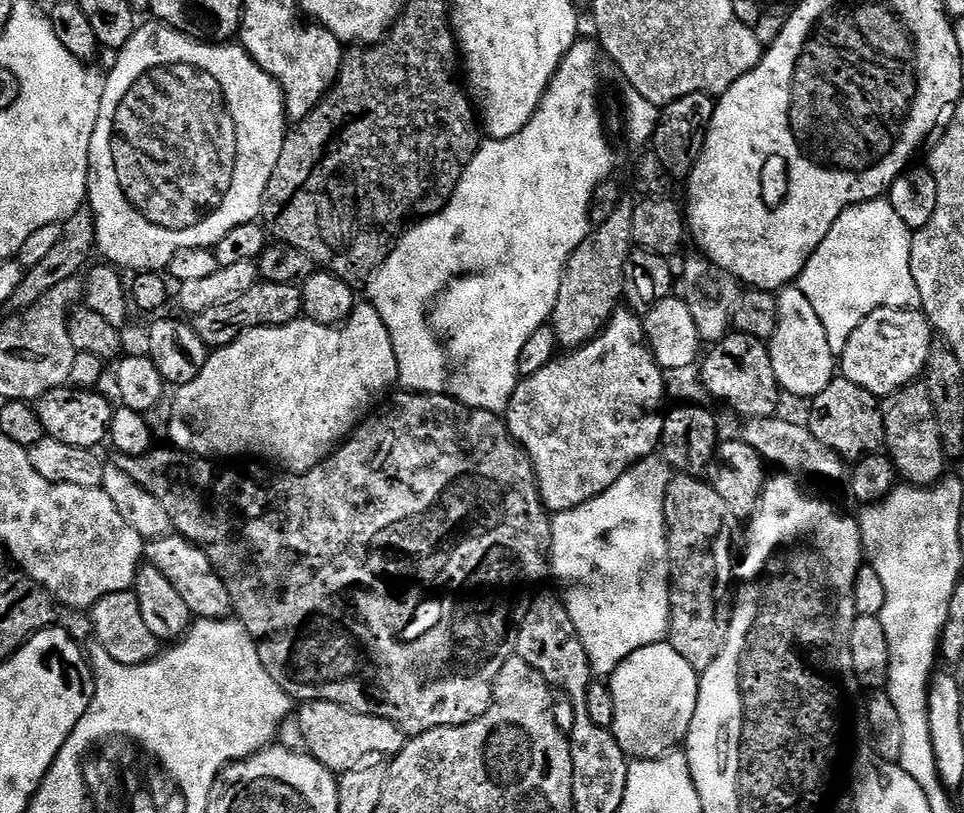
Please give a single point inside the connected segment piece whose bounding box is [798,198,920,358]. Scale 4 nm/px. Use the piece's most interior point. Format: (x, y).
(863, 265)

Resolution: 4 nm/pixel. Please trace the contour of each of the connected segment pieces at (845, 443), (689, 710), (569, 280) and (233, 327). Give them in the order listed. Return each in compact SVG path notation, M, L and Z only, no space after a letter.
M835 378L830 386L810 400L812 409L808 412L806 427L822 446L834 450L846 462L861 460L864 456L877 455L885 447L884 410L881 397L854 386L854 382Z
M661 642L651 644L642 650L634 650L630 658L626 658L616 667L610 677L612 690L612 737L618 742L625 756L632 760L656 760L683 745L688 739L690 722L694 722L694 710L698 706L698 690L700 689L700 673L674 650L671 644Z
M621 202L618 210L606 218L606 222L595 225L588 236L574 250L566 262L562 274L562 286L558 290L558 302L552 311L550 327L556 335L556 343L561 349L571 350L589 344L608 324L608 319L621 307L624 294L624 267L628 255L634 251L632 231L633 205Z
M258 282L246 290L246 294L238 294L228 304L210 306L210 310L202 310L202 314L191 317L192 329L202 338L209 350L224 348L231 340L235 340L242 332L250 328L273 328L286 326L290 322L301 319L304 307L302 294L297 286L278 286L278 282Z

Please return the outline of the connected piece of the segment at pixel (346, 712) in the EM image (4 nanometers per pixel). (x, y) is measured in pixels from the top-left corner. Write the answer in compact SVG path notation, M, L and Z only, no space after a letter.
M305 700L299 705L298 719L307 755L313 756L322 767L333 774L343 774L352 768L359 768L373 758L384 758L380 756L394 757L406 743L404 733L386 722L386 718L358 714L334 702Z

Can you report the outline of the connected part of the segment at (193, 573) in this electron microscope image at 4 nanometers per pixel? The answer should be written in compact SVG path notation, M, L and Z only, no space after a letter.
M179 534L160 536L156 540L149 540L145 543L143 559L174 586L182 602L191 610L193 617L202 620L214 620L229 615L232 607L232 599L228 597L224 583L216 577L214 566L210 566L210 558L194 544L188 543Z

